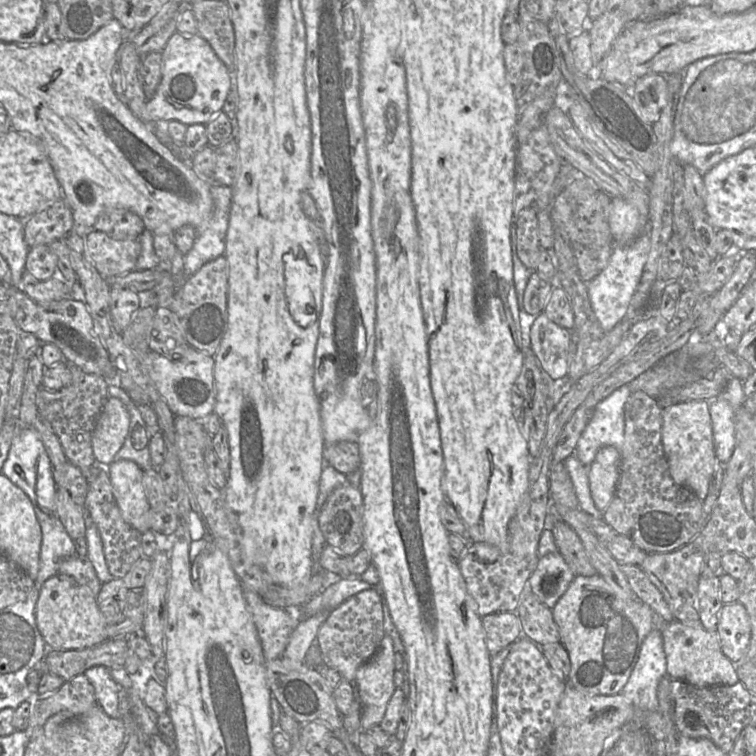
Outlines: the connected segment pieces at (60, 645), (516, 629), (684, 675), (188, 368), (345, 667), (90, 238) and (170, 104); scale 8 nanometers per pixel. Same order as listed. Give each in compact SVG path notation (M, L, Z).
M56 574L43 583L36 604L36 624L47 646L54 650L81 650L108 640L107 623L98 609L96 597L89 588L78 584L72 577L64 574Z
M516 612L486 615L482 617L482 626L485 632L486 647L491 657L523 636Z
M699 619L685 623L673 620L660 631L666 656L667 676L670 678L685 681L695 687L732 686L739 681L735 664L721 651L716 630L706 630Z
M191 346L180 359L176 360L168 359L151 350L137 356L143 371L164 398L175 417L201 419L213 413L216 402L214 356L200 352Z
M369 589L330 611L317 633L316 641L325 668L335 669L344 680L353 683L357 670L374 657L385 635L382 593L378 589Z
M92 230L83 239L87 260L105 280L135 270L141 250L138 239L115 240L97 230Z
M175 32L162 50L162 78L155 94L146 102L147 121L207 124L222 111L230 90L231 75L211 45L198 33Z

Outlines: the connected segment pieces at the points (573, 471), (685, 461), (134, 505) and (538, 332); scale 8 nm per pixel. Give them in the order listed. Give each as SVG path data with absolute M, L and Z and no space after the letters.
M575 454L569 456L564 461L564 465L572 480L580 508L591 517L601 518L603 512L597 509L591 496L588 469Z
M690 400L663 408L662 445L674 482L689 488L704 501L708 495L716 458L709 400Z
M115 460L109 465L109 477L122 518L141 534L150 530L151 508L142 484L143 473L131 460Z
M544 312L531 325L531 350L541 369L555 381L567 377L572 331L550 320Z

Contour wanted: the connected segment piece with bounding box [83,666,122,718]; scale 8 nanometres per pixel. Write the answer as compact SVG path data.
M94 666L83 675L93 686L96 702L101 709L109 717L118 718L118 692L122 687L111 677L110 670L104 666Z

